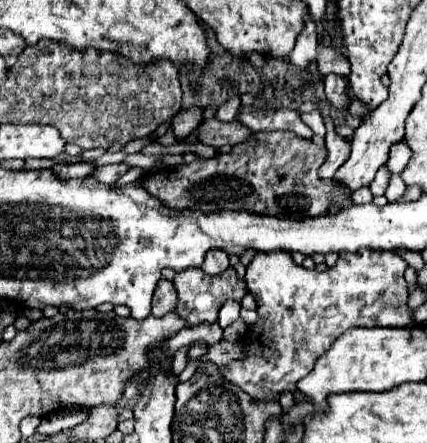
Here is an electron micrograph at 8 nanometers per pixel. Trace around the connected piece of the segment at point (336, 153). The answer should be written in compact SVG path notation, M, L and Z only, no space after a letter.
M324 118L324 122L326 122L326 150L328 150L328 156L326 156L324 164L320 166L320 178L332 178L334 172L338 170L338 166L348 158L350 142L336 134L334 122L330 118Z

